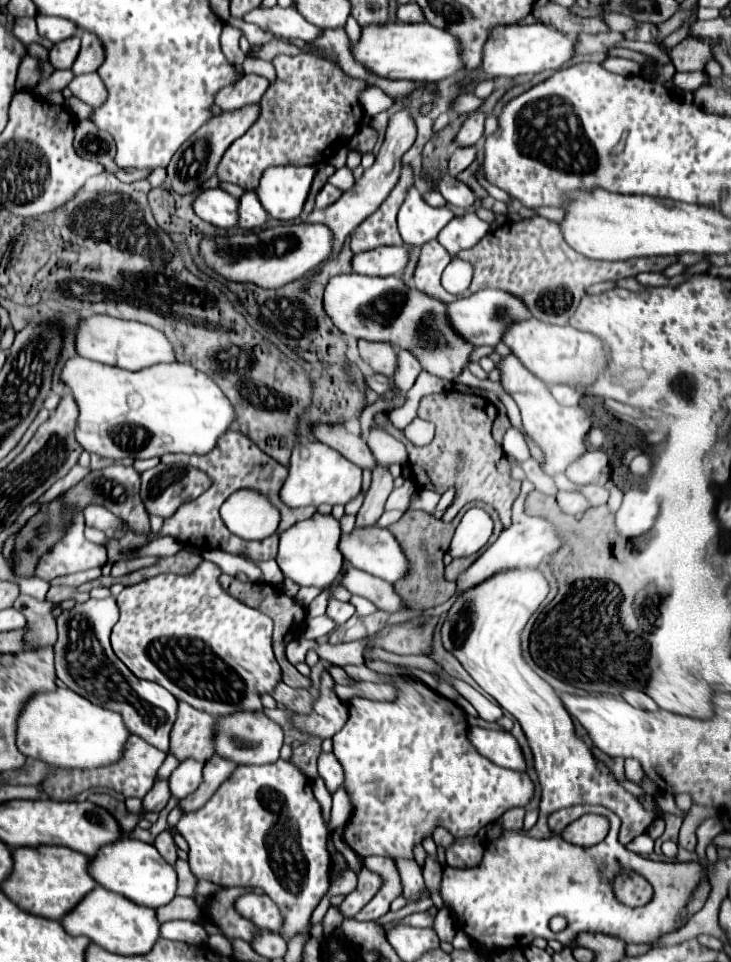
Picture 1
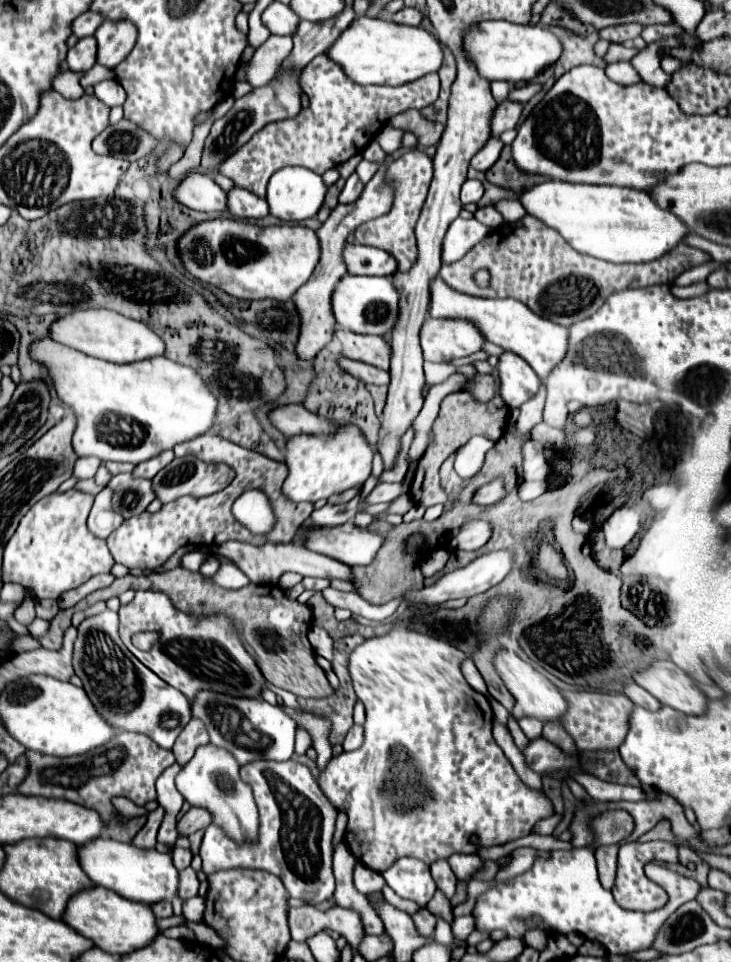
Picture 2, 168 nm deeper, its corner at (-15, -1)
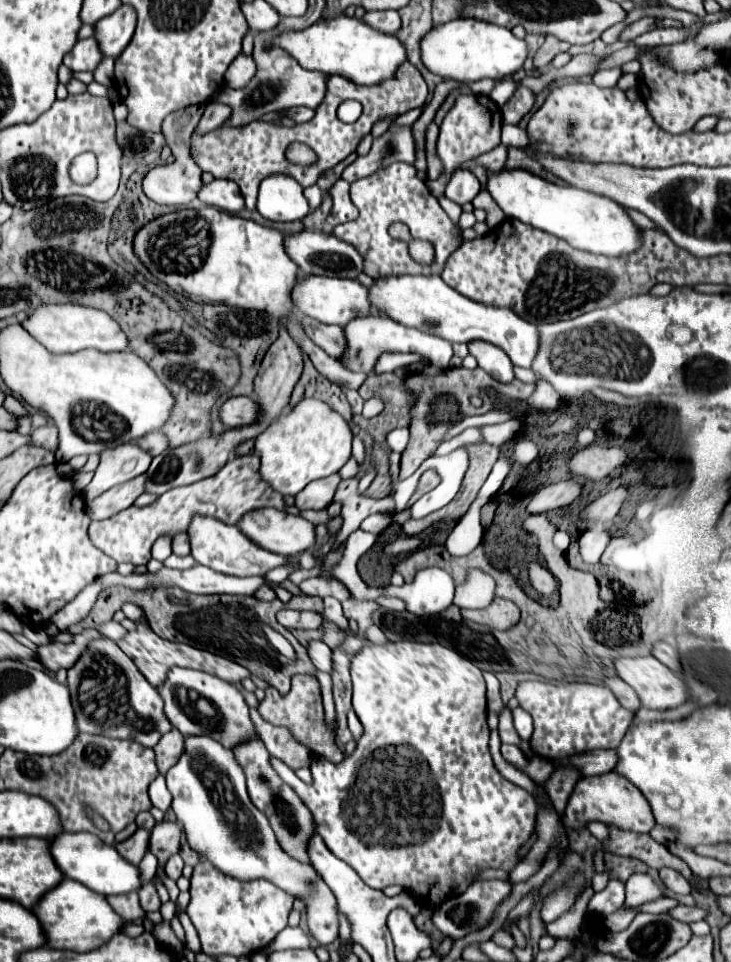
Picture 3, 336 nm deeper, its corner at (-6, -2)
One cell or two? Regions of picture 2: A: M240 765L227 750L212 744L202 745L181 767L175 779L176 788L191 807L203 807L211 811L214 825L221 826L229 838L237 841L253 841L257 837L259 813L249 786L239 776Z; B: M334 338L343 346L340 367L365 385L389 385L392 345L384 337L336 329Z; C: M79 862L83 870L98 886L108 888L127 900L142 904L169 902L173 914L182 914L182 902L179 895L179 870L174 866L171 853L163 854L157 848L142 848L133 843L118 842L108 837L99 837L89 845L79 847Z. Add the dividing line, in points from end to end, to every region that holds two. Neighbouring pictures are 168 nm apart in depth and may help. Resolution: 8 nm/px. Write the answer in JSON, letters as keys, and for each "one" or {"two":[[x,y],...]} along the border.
{"A":"one","B":{"two":[[344,357],[364,361],[388,371]]},"C":"one"}

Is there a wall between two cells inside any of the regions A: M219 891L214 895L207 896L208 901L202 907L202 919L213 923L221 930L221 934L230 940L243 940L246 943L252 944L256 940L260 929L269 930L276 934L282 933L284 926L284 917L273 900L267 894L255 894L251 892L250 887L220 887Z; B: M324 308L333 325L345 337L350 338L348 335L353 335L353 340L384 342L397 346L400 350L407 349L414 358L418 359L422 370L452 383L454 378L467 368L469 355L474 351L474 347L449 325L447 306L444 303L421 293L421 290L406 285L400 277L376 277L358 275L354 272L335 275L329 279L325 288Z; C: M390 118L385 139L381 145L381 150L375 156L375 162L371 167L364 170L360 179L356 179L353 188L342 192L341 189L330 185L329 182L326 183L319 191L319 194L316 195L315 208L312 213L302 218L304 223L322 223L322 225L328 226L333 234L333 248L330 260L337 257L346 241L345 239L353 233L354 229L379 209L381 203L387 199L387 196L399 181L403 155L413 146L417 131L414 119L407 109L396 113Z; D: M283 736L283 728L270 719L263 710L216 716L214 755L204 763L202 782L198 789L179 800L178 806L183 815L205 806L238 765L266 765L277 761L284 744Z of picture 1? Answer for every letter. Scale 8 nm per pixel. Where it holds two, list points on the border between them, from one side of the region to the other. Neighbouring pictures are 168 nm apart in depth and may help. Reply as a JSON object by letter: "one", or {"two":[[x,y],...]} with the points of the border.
{"A":{"two":[[251,892],[240,895],[234,902],[234,905],[241,915],[249,918],[260,928]]},"B":"one","C":{"two":[[342,192],[341,196],[332,203],[324,207],[315,208]]},"D":{"two":[[214,754],[226,757],[237,765]]}}

